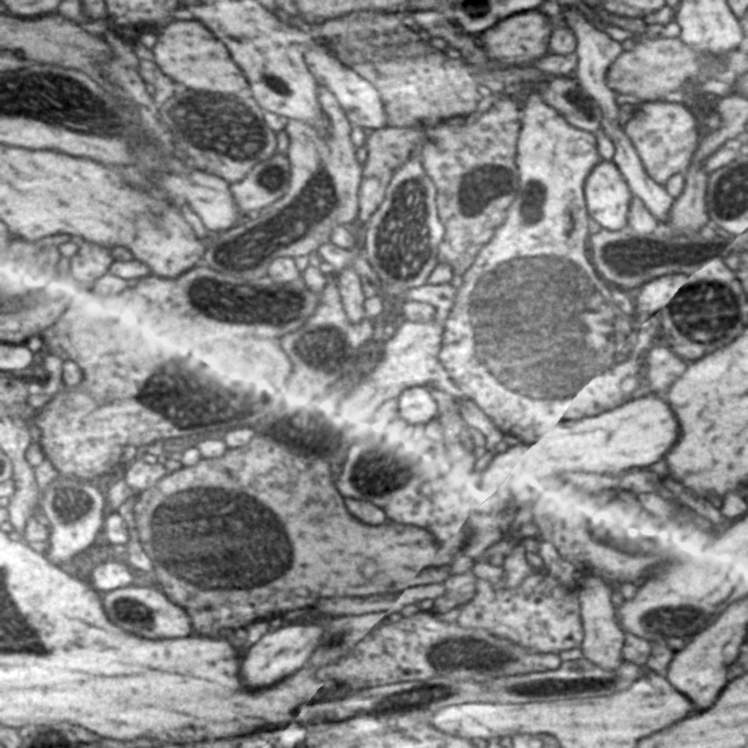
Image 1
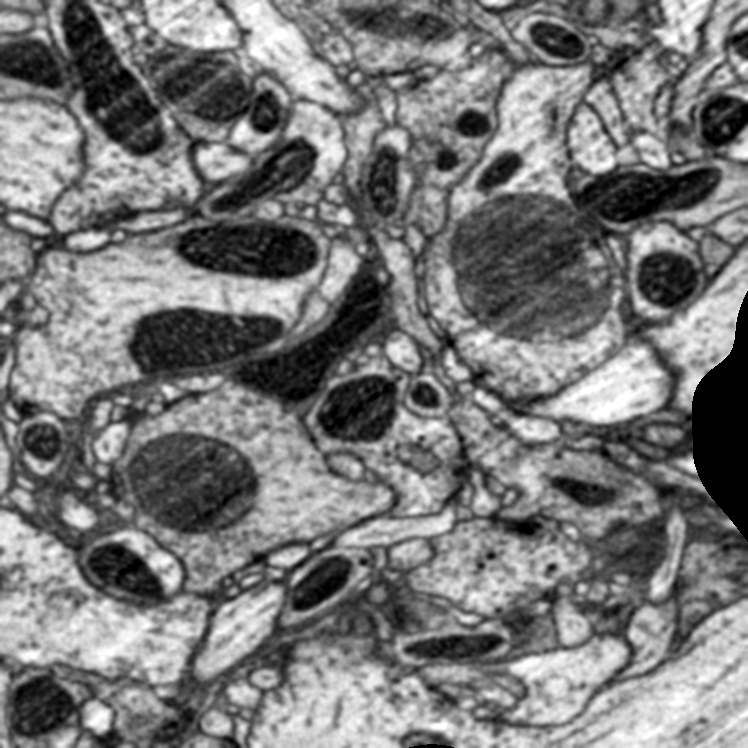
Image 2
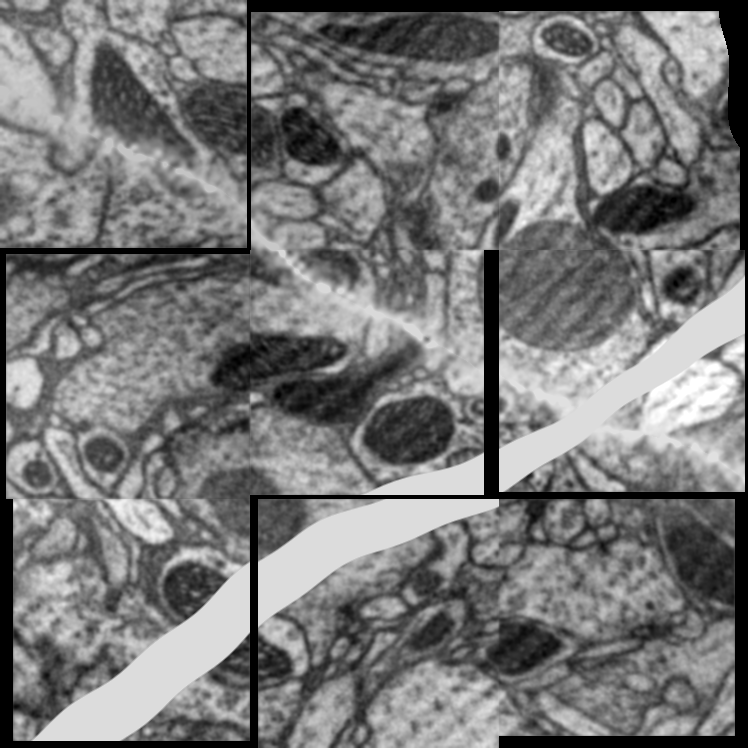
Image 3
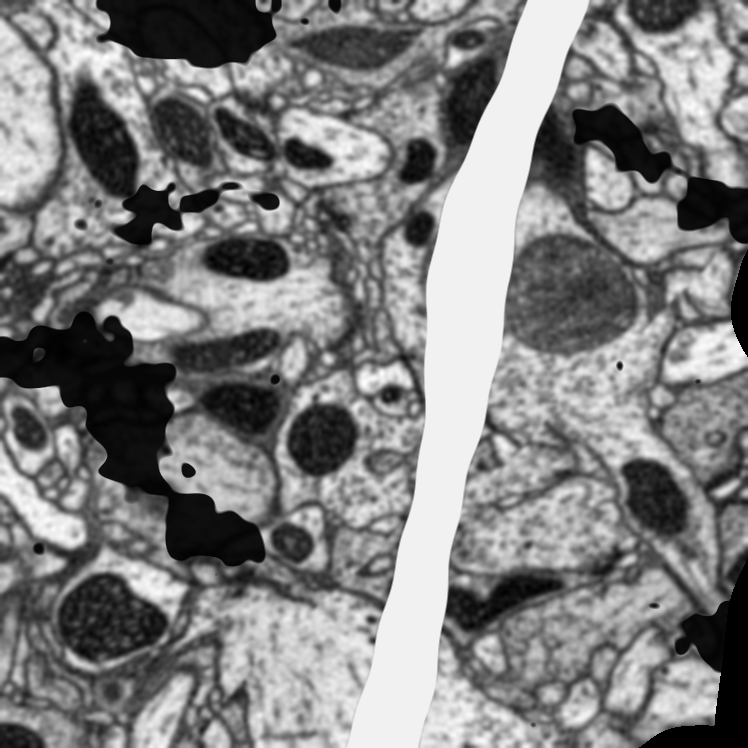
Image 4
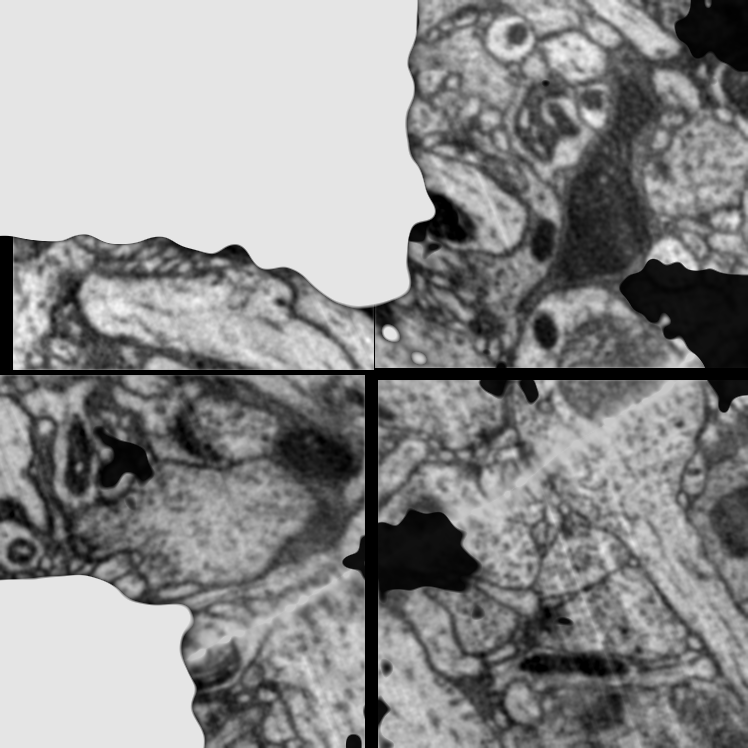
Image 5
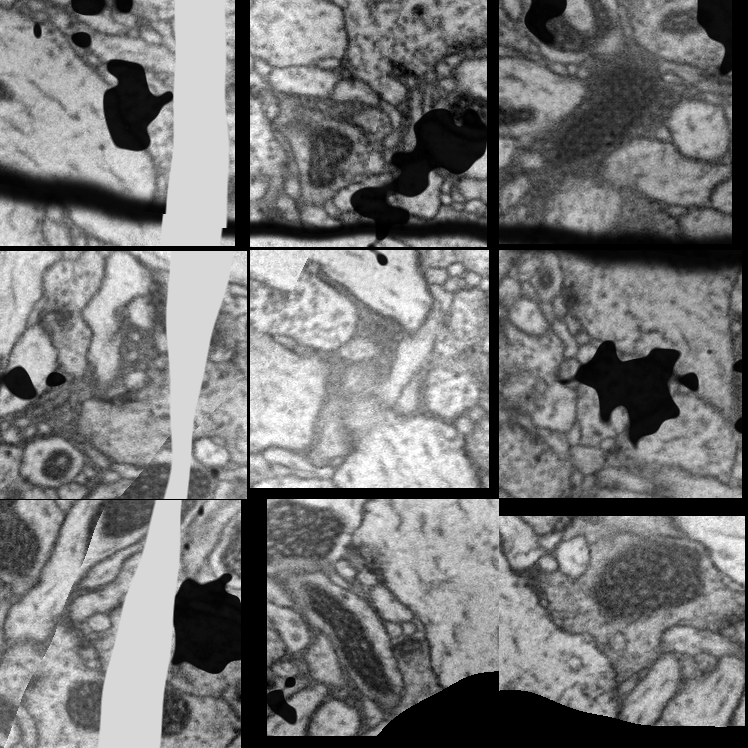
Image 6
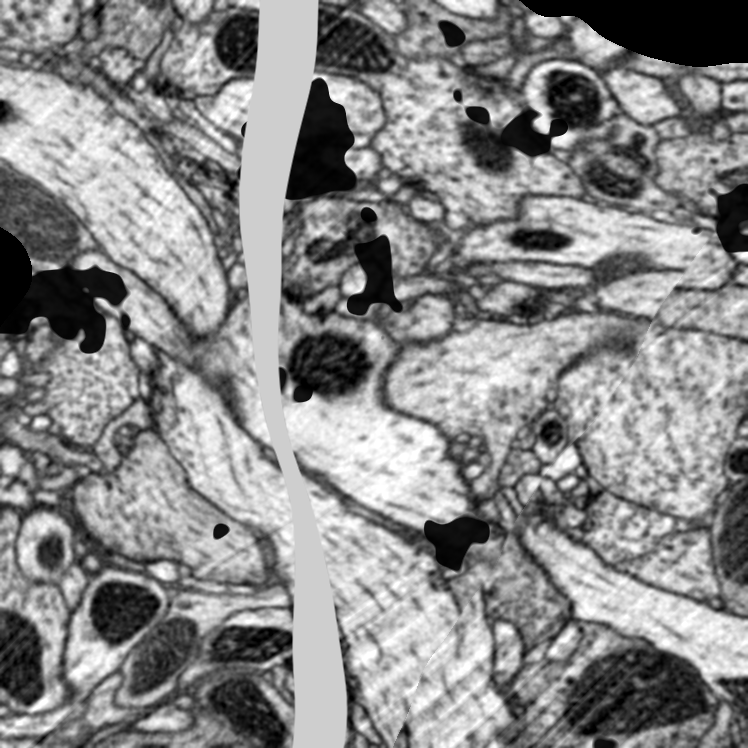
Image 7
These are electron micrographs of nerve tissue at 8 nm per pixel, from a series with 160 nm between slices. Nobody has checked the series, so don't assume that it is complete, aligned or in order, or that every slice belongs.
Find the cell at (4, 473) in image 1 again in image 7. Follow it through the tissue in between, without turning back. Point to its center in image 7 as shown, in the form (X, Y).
(45, 542)

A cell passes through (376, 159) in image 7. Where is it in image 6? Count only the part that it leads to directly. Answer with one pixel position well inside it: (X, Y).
(299, 80)

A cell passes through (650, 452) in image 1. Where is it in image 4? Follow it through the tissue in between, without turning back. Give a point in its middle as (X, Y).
(703, 353)

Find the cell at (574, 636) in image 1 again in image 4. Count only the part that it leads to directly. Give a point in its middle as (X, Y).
(572, 526)

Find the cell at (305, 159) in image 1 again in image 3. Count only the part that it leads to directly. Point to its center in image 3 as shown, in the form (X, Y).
(353, 204)

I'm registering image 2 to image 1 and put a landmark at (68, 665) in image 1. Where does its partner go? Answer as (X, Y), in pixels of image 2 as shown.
(56, 618)

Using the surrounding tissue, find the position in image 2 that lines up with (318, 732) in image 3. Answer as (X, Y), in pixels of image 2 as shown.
(203, 668)

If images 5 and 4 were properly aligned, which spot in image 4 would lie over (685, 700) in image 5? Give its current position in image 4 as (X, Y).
(629, 603)

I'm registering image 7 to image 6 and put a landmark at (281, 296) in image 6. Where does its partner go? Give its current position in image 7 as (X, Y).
(235, 437)

